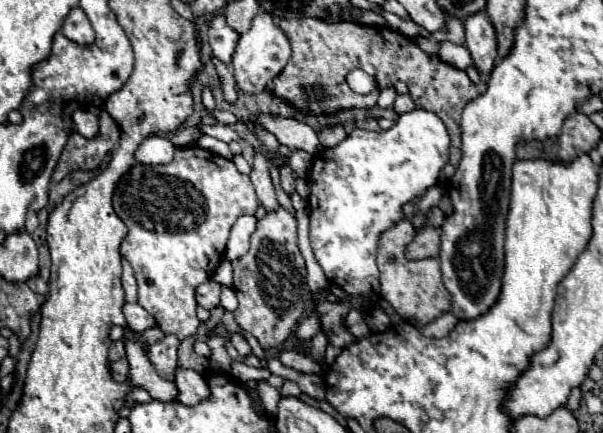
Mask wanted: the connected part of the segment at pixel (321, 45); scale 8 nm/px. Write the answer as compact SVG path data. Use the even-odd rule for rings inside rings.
M302 17L302 19L282 19L280 27L284 29L284 33L288 35L290 43L292 43L292 57L288 61L288 65L282 69L282 73L278 75L278 79L272 81L272 91L274 95L290 101L292 105L300 107L306 113L312 115L330 115L336 113L340 109L348 109L348 107L372 107L378 99L378 91L382 87L394 85L396 81L406 81L410 87L410 95L416 103L416 107L434 111L436 115L440 115L440 119L444 121L448 133L450 133L450 163L456 167L460 161L460 115L462 109L468 101L476 99L480 93L476 89L476 85L468 79L468 75L462 69L456 69L440 59L432 59L426 53L422 53L412 39L404 37L402 33L390 29L390 27L370 27L370 25L356 25L356 23L336 23L336 25L328 25L320 19L314 17ZM352 69L364 69L368 75L374 77L376 81L376 89L368 95L360 95L354 93L348 83L346 83L346 75Z

